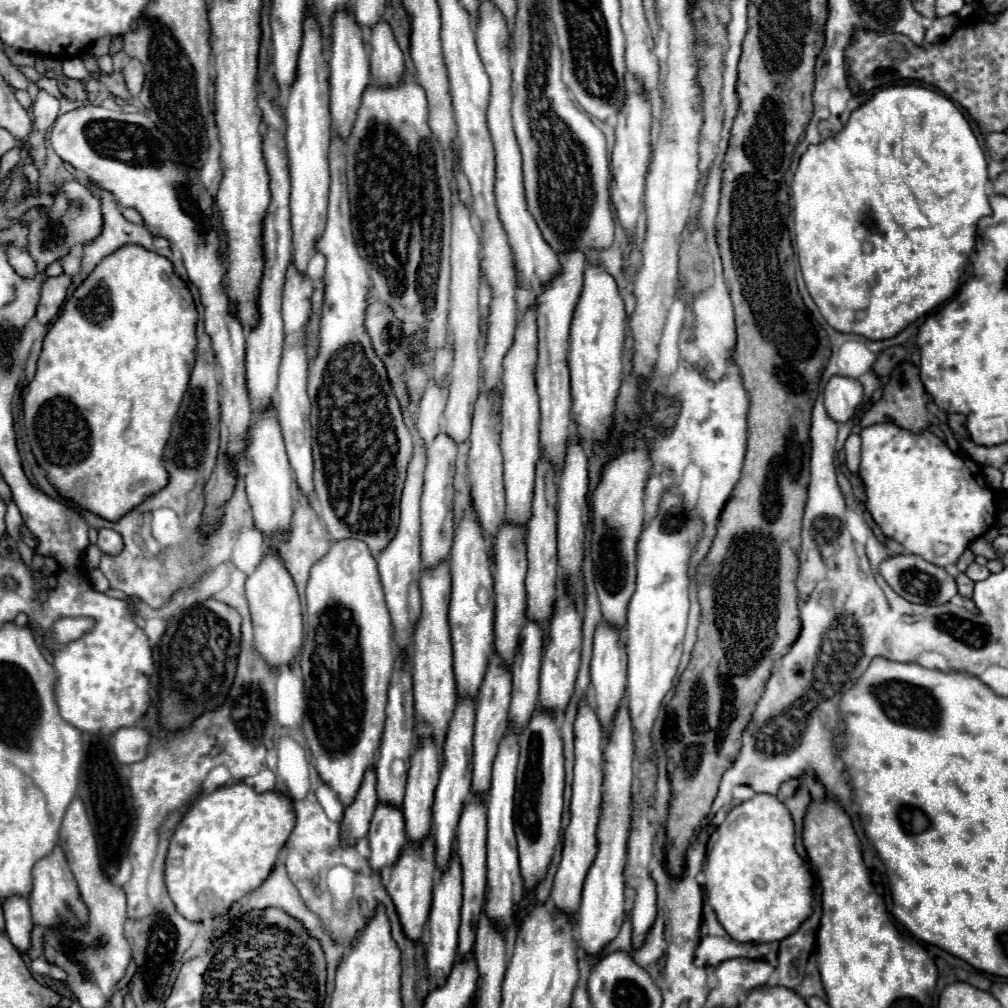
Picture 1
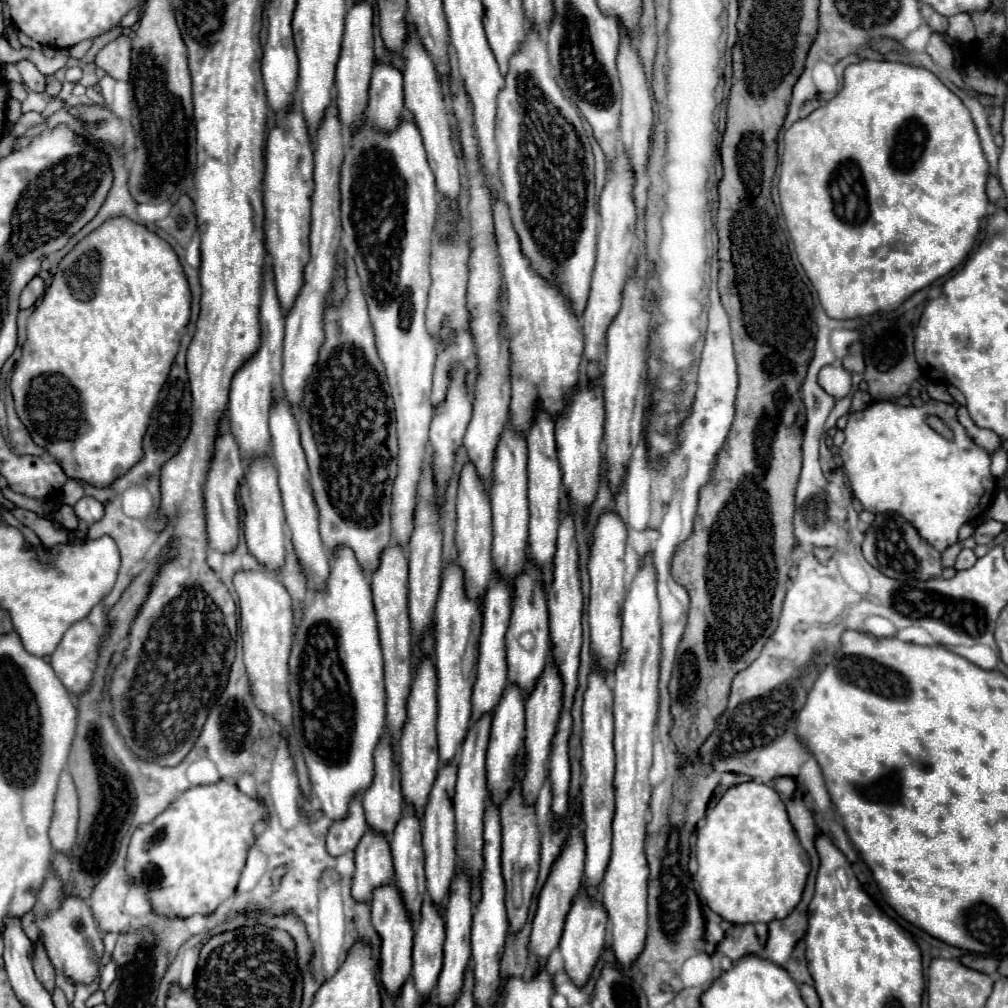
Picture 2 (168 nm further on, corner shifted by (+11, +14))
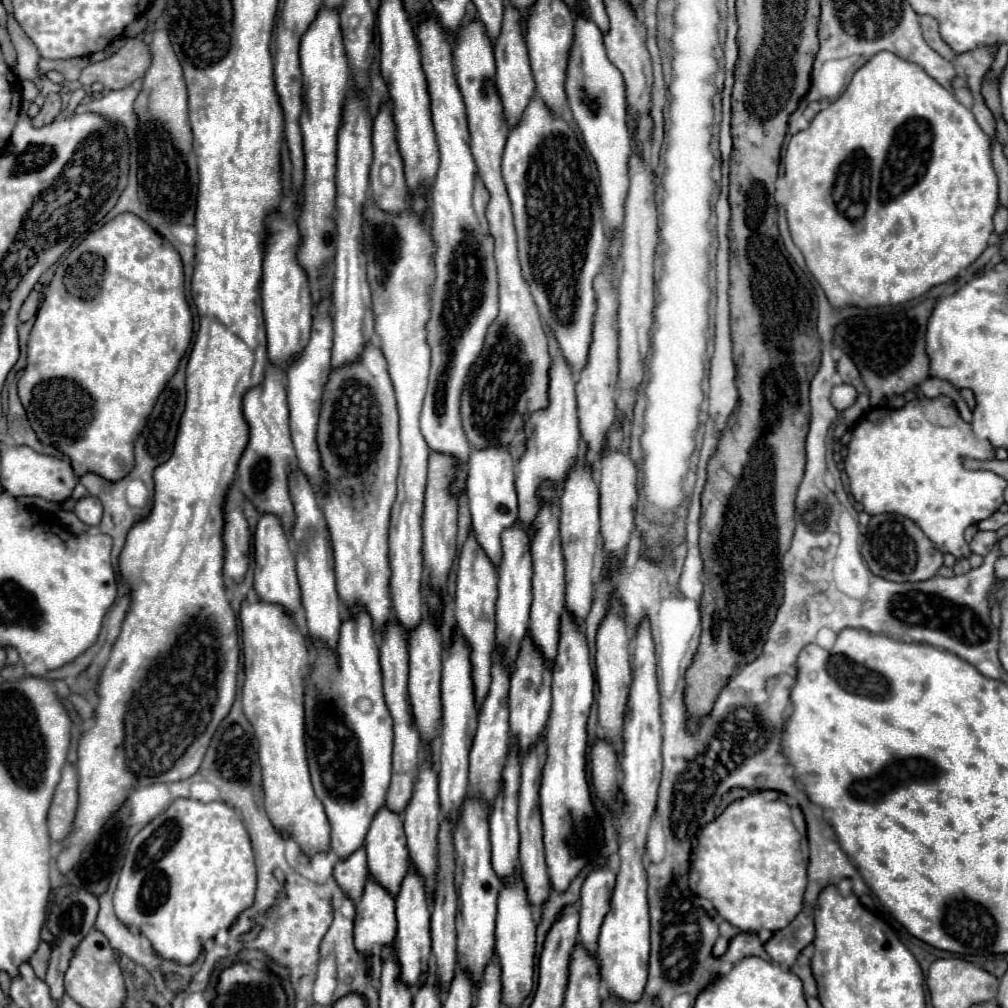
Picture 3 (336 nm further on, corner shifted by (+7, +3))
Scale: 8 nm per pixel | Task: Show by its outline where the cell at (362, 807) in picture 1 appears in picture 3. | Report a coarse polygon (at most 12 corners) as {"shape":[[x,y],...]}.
{"shape":[[364,845],[334,865],[336,883],[362,897],[368,865]]}

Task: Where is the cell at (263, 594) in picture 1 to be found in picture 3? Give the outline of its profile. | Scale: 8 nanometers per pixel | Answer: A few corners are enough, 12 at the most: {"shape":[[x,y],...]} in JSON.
{"shape":[[244,599],[242,705],[266,811],[306,855],[330,847],[304,747],[306,641]]}

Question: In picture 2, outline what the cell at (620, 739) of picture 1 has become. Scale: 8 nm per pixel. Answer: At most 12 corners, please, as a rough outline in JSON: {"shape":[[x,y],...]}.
{"shape":[[580,892],[568,912],[560,954],[584,986],[604,950],[608,916]]}

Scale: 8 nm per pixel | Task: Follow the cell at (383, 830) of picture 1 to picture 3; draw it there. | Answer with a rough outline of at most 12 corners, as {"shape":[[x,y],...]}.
{"shape":[[368,877],[356,903],[354,943],[364,955],[396,937],[396,905]]}

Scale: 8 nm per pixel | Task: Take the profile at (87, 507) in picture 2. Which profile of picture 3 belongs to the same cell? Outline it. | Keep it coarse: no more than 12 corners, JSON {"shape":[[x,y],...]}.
{"shape":[[86,495],[76,503],[74,513],[82,523],[98,527],[102,503]]}

